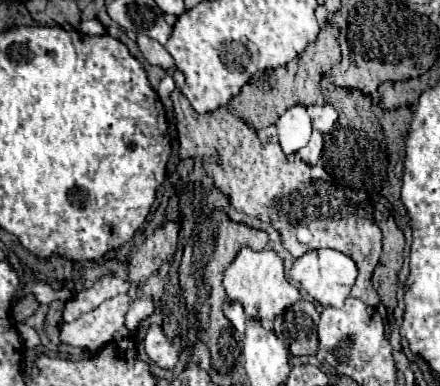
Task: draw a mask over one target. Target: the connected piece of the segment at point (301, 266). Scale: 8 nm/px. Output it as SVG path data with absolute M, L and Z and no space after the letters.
M322 249L322 251L308 251L306 255L298 257L294 261L294 267L290 269L290 275L322 307L336 307L336 309L340 309L344 305L344 301L348 299L352 285L356 283L358 269L356 269L356 263L348 255L344 255L340 251L334 251L334 249Z

